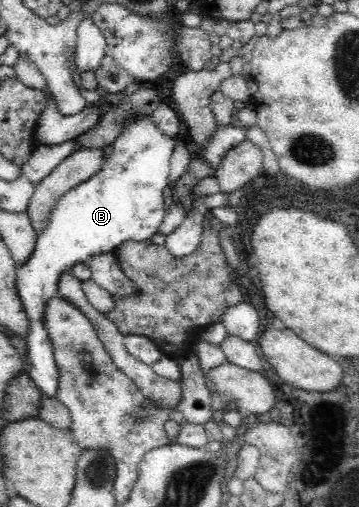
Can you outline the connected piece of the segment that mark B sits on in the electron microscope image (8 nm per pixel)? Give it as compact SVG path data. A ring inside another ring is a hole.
M150 116L132 118L130 125L110 145L113 149L112 153L105 159L100 171L96 171L90 179L86 179L80 185L76 185L74 189L66 191L58 199L52 213L48 215L46 227L40 231L37 237L31 258L22 267L17 267L16 287L29 319L27 338L25 339L26 359L23 359L26 360L25 371L44 396L55 397L56 389L58 389L58 368L56 368L54 356L50 352L52 344L48 340L46 328L42 326L44 303L52 297L52 293L56 293L57 281L60 277L64 273L70 273L76 263L86 263L95 255L114 252L121 243L128 240L136 242L151 240L158 245L165 245L167 235L159 233L159 227L167 214L162 195L169 182L170 160L176 147L175 141L176 138L167 137L158 130Z

